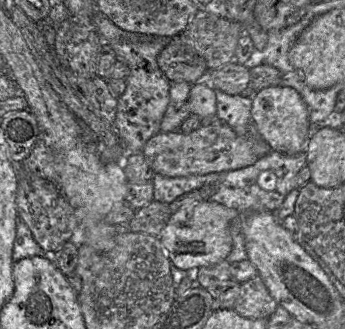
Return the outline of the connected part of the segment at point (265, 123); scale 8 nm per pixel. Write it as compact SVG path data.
M272 86L262 89L252 97L251 114L256 129L273 151L288 156L302 151L307 153L307 145L310 139L309 110L301 95L294 88Z

